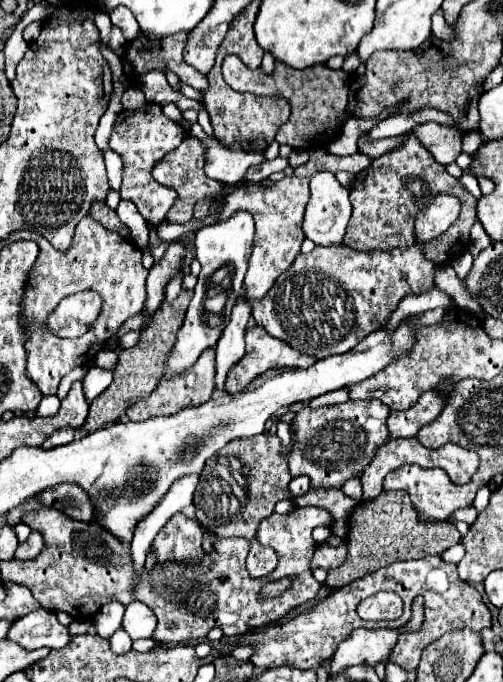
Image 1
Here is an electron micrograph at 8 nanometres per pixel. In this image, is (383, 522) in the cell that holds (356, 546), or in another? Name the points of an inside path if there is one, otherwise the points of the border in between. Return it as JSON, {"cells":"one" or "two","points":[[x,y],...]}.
{"cells":"one","points":[[371,538]]}

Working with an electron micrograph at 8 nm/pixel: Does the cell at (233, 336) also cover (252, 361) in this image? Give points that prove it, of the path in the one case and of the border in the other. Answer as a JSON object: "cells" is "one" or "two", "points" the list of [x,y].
{"cells":"two","points":[[224,391],[224,383],[226,382],[229,370],[245,355],[246,342],[244,337],[248,328]]}

